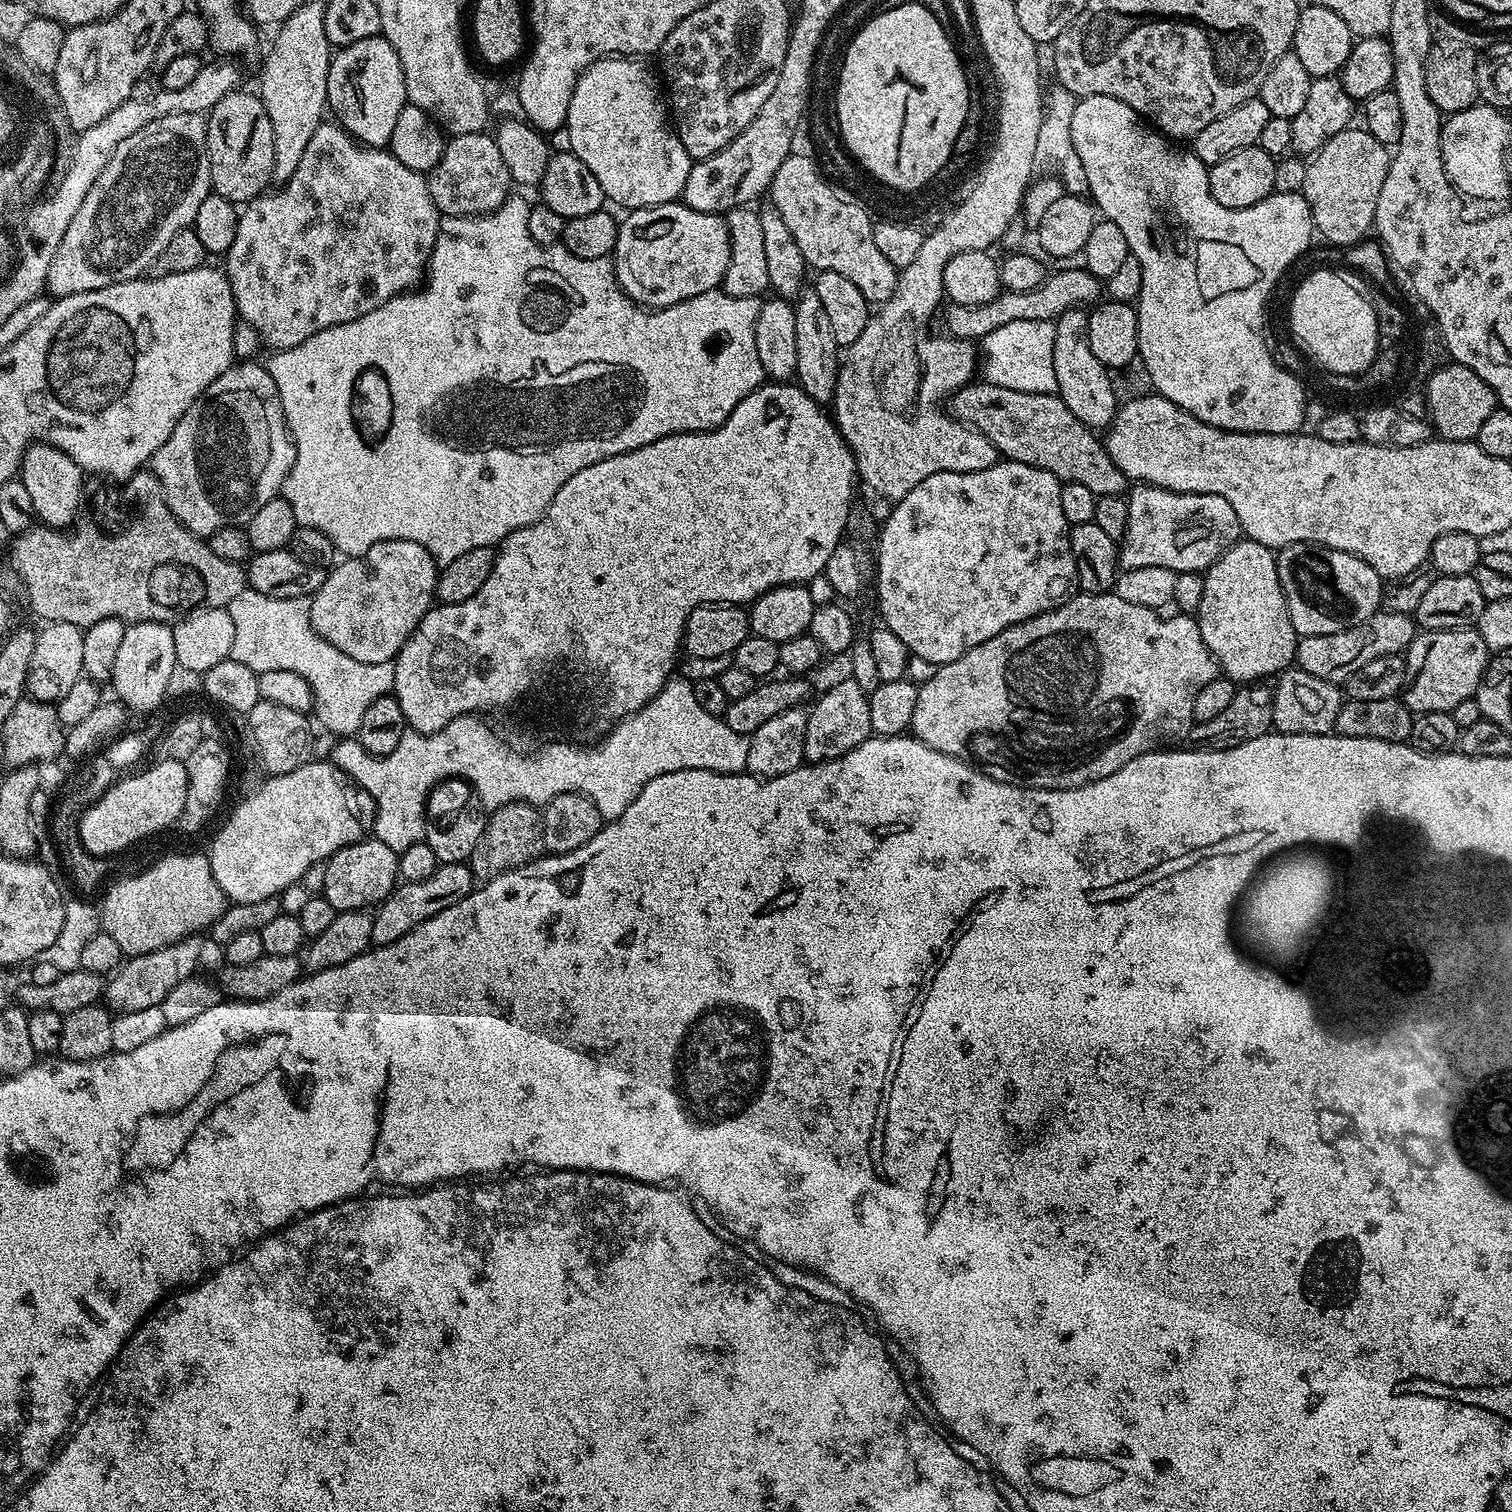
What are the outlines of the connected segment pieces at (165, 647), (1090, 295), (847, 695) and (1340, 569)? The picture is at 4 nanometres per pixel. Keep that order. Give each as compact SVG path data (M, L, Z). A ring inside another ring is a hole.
M138 622L127 625L122 634L122 643L114 661L110 681L110 687L116 691L113 692L115 699L133 713L154 711L163 702L164 696L169 695L167 687L170 674L176 665L174 634L168 624Z
M1064 268L1061 272L1045 275L1044 281L1034 290L1025 292L1001 291L990 302L982 306L958 306L949 303L943 309L944 324L948 327L947 335L958 340L983 341L990 330L998 330L998 326L1007 326L1010 322L1034 322L1035 320L1056 321L1060 315L1071 308L1091 305L1102 296L1102 281L1090 274L1087 268Z
M850 678L837 682L820 696L820 701L808 712L806 738L804 739L804 759L808 762L833 760L866 742L873 735L870 726L870 706L868 693Z
M1288 544L1285 548L1279 549L1275 557L1290 622L1294 626L1297 637L1338 634L1338 630L1358 626L1366 622L1366 618L1370 618L1375 612L1381 611L1385 581L1376 573L1374 566L1362 562L1362 558L1321 544Z

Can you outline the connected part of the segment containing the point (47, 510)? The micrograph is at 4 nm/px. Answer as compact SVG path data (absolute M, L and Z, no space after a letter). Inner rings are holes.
M43 442L31 444L24 455L18 479L25 484L33 502L33 517L41 525L64 530L73 523L71 520L75 518L76 511L80 508L80 495L84 492L84 479L86 479L84 469L76 465L74 458Z

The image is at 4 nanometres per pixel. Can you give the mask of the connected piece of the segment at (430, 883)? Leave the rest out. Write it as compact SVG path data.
M440 864L430 878L422 878L422 882L400 882L392 889L387 898L380 901L372 918L372 942L379 946L398 942L410 930L422 926L426 918L434 918L434 914L442 914L450 906L462 902L474 891L474 877L471 867L463 864Z

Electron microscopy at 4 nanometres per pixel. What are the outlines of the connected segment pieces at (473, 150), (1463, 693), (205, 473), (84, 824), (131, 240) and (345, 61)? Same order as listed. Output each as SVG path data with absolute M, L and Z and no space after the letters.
M487 131L451 137L442 150L442 158L427 173L426 179L430 198L434 198L434 206L444 216L487 216L504 204L514 188L510 170L506 170L506 162L502 162L502 154L498 151L496 137Z
M1475 627L1458 630L1421 631L1404 656L1404 705L1414 714L1450 712L1458 702L1475 697L1484 671L1488 669L1490 653L1486 642Z
M233 363L232 367L225 370L217 380L210 382L208 389L189 406L186 414L182 414L178 426L174 426L174 434L170 434L170 438L166 438L166 442L162 442L162 446L154 453L150 461L151 475L155 476L156 481L160 483L166 506L170 508L174 518L178 518L178 522L182 522L182 526L186 526L186 530L190 530L195 536L207 538L210 534L214 534L214 530L222 530L227 524L247 525L248 520L254 518L254 514L258 514L258 510L262 510L262 506L266 506L266 502L281 495L284 479L290 474L296 461L296 445L292 443L288 423L284 420L282 402L278 398L278 386L274 386L274 378L270 378L267 367L263 363L256 363Z
M161 759L161 764L156 764L153 768L148 768L145 772L140 772L137 776L128 774L117 779L112 787L108 789L97 802L92 803L85 809L80 818L80 836L85 849L98 857L111 857L111 852L120 852L123 848L131 846L135 840L144 840L147 836L152 836L155 832L160 832L163 828L168 828L179 821L184 803L186 802L186 790L188 789L188 769L181 761Z
M170 114L166 118L158 118L158 122L150 122L150 126L142 126L142 130L130 134L130 138L123 140L114 150L114 154L108 157L102 174L98 174L98 182L94 182L94 186L90 186L90 194L86 194L82 206L78 206L78 214L74 214L70 226L66 226L62 246L58 246L58 254L54 254L54 258L50 262L47 291L53 292L53 297L59 298L70 294L82 294L118 282L143 277L147 273L144 271L147 268L149 271L155 265L156 259L162 254L162 250L166 246L166 242L170 242L170 238L174 238L174 234L178 234L183 228L189 227L194 222L194 214L198 214L198 206L202 206L202 202L211 192L212 179L208 165L208 126L203 115Z
M381 34L339 49L328 68L326 94L331 115L337 116L333 117L353 140L370 148L387 146L394 134L394 122L408 103L402 62L398 62L394 46Z

